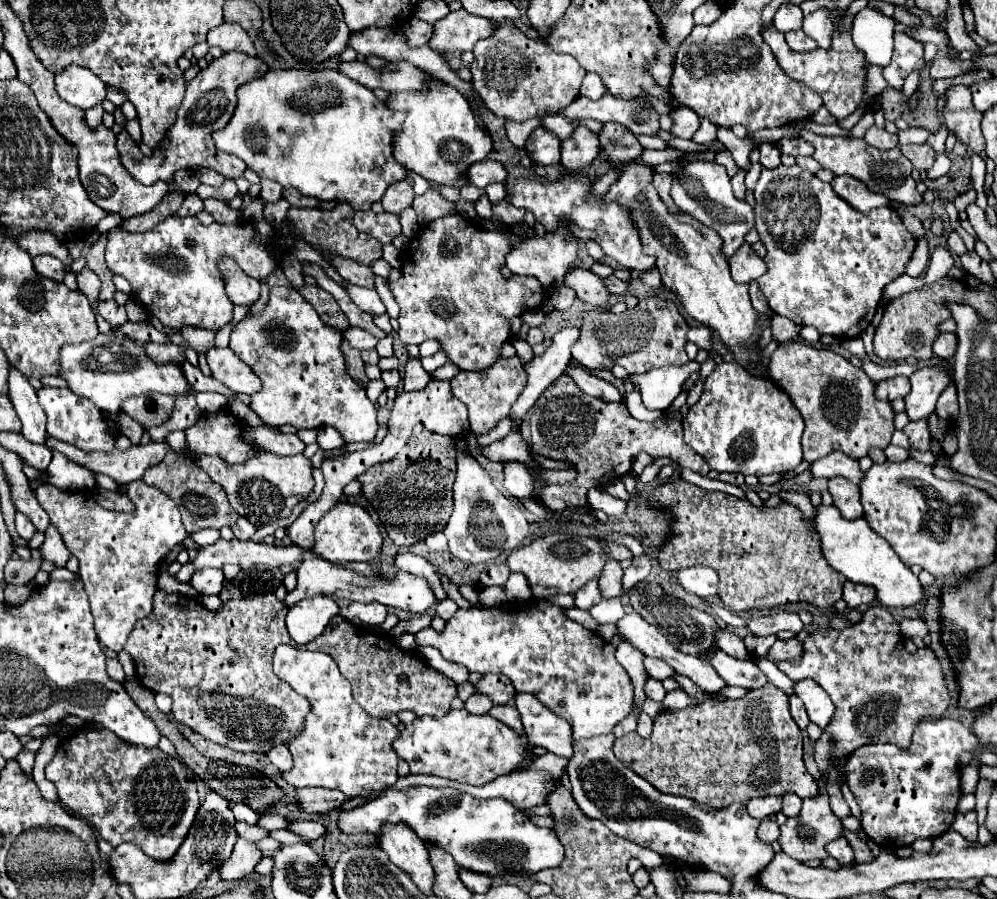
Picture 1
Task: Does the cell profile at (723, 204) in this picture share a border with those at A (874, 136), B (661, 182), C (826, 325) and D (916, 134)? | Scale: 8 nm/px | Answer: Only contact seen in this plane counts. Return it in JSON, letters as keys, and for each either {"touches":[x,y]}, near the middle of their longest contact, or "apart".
{"A":"apart","B":{"touches":[670,194]},"C":{"touches":[754,217]},"D":"apart"}

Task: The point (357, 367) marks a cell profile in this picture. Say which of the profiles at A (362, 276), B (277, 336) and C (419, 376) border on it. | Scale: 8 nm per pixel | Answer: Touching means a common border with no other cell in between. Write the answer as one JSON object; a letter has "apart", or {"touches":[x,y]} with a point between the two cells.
{"A":"apart","B":{"touches":[346,367]},"C":"apart"}

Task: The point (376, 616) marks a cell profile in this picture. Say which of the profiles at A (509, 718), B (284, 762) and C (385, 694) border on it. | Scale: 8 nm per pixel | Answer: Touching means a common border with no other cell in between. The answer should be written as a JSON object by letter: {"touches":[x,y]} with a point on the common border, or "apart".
{"A":"apart","B":"apart","C":{"touches":[344,618]}}

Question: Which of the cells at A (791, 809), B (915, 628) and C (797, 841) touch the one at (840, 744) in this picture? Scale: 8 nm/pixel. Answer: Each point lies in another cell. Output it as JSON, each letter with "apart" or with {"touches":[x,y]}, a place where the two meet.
{"A":"apart","B":{"touches":[900,630]},"C":{"touches":[828,799]}}

